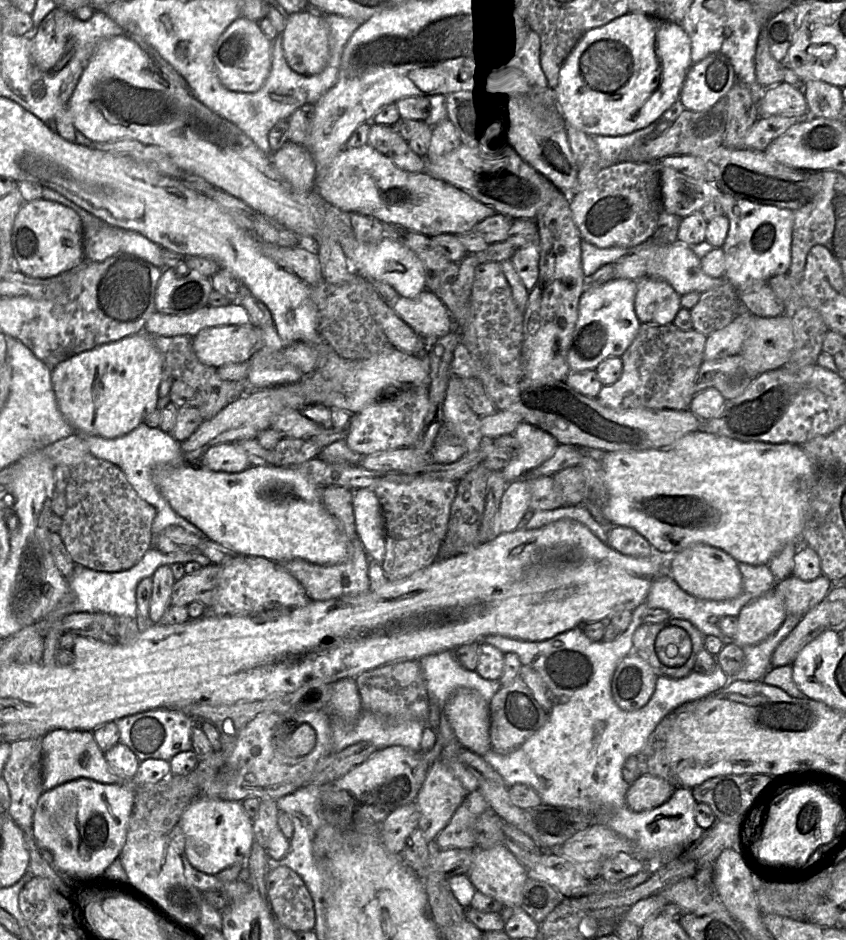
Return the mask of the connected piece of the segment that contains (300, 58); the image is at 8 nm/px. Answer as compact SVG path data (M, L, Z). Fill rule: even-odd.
M314 8L287 16L282 33L289 67L301 75L323 71L329 60L329 32L321 12Z

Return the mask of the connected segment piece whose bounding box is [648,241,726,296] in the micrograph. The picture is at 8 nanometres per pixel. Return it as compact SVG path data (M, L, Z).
M679 241L657 246L654 259L648 261L648 276L669 283L681 296L689 292L704 293L723 284L726 280L723 276L712 278L706 275L701 268L701 258L693 252L691 246Z

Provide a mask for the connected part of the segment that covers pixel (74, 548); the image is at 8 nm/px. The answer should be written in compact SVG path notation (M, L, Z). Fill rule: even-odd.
M90 454L71 468L65 498L68 509L59 534L76 564L96 571L128 570L153 547L155 509L137 494L123 471L111 462Z

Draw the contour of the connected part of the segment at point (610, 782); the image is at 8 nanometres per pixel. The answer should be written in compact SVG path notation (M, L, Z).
M647 600L641 603L633 611L633 619L628 629L610 642L590 640L582 627L573 628L544 641L525 641L501 635L486 636L481 643L494 646L504 654L517 654L522 665L532 667L539 674L548 689L552 707L547 722L521 746L508 754L499 754L490 749L482 757L502 776L509 787L525 784L539 794L543 804L583 811L590 815L592 824L606 826L631 841L652 860L667 864L697 841L705 831L695 820L697 802L691 789L678 787L664 804L642 812L632 811L626 803L630 785L623 778L625 761L643 749L664 717L679 706L726 686L730 682L730 676L718 663L710 673L702 674L693 670L679 679L659 676L655 691L646 705L635 711L622 710L612 697L611 680L621 660L633 651L633 635L644 623L643 619L649 608Z

